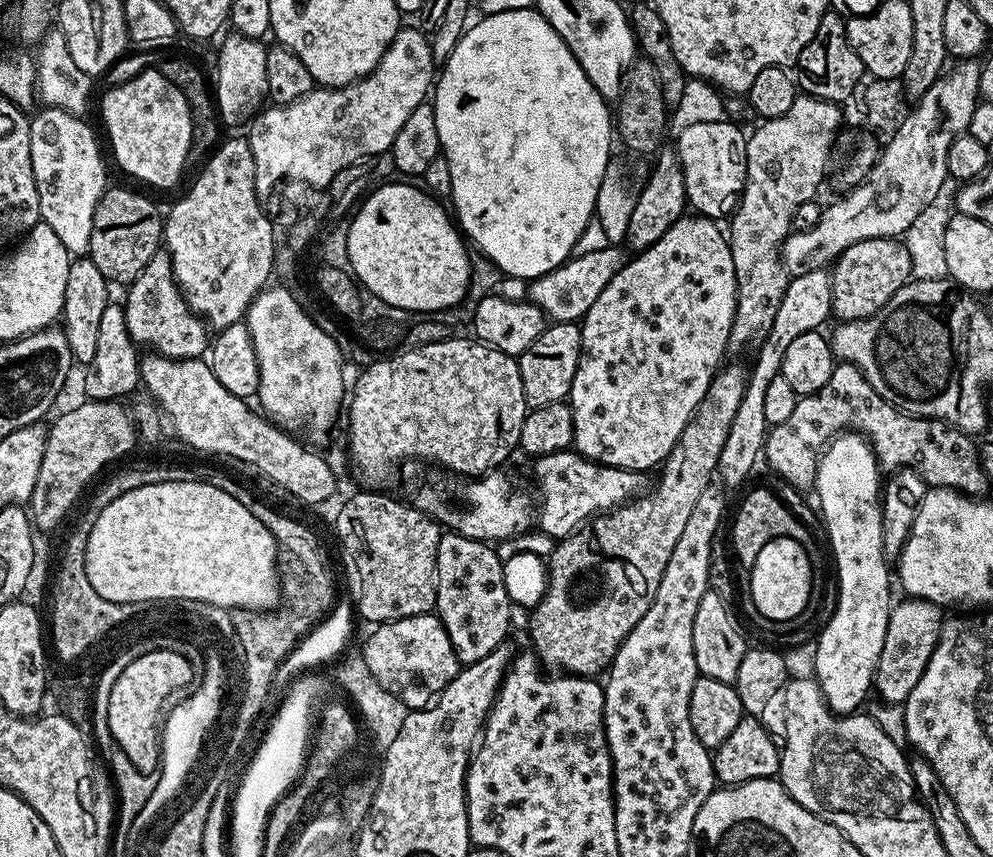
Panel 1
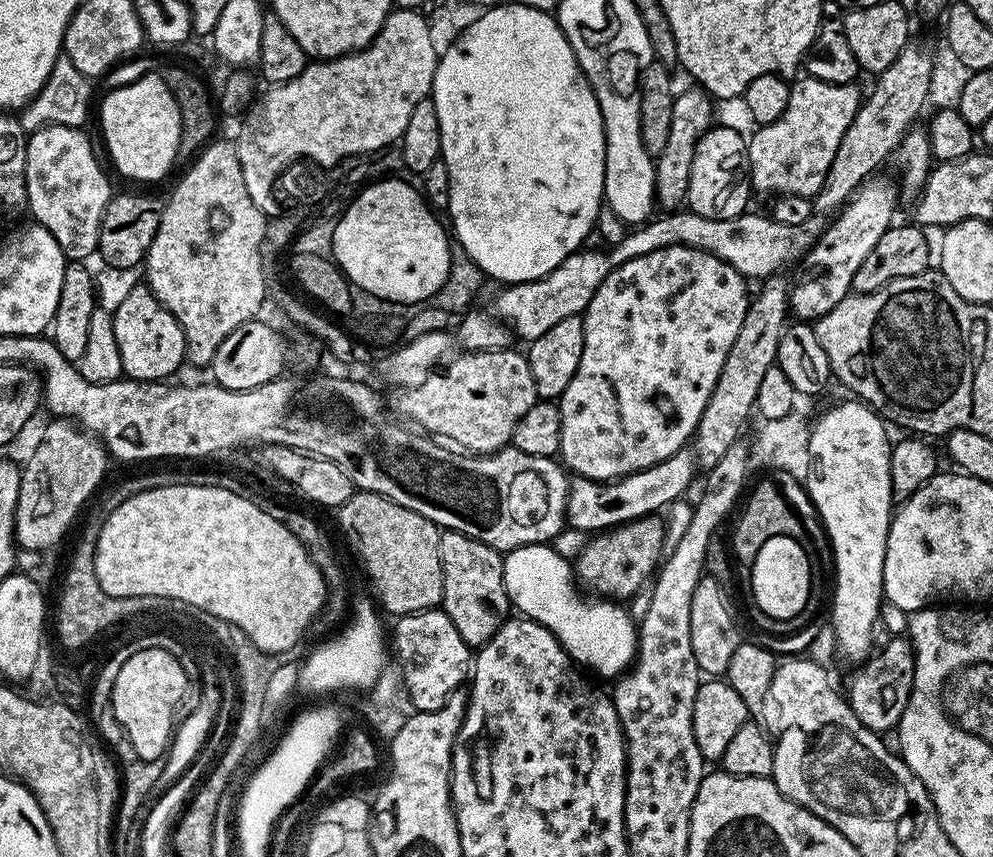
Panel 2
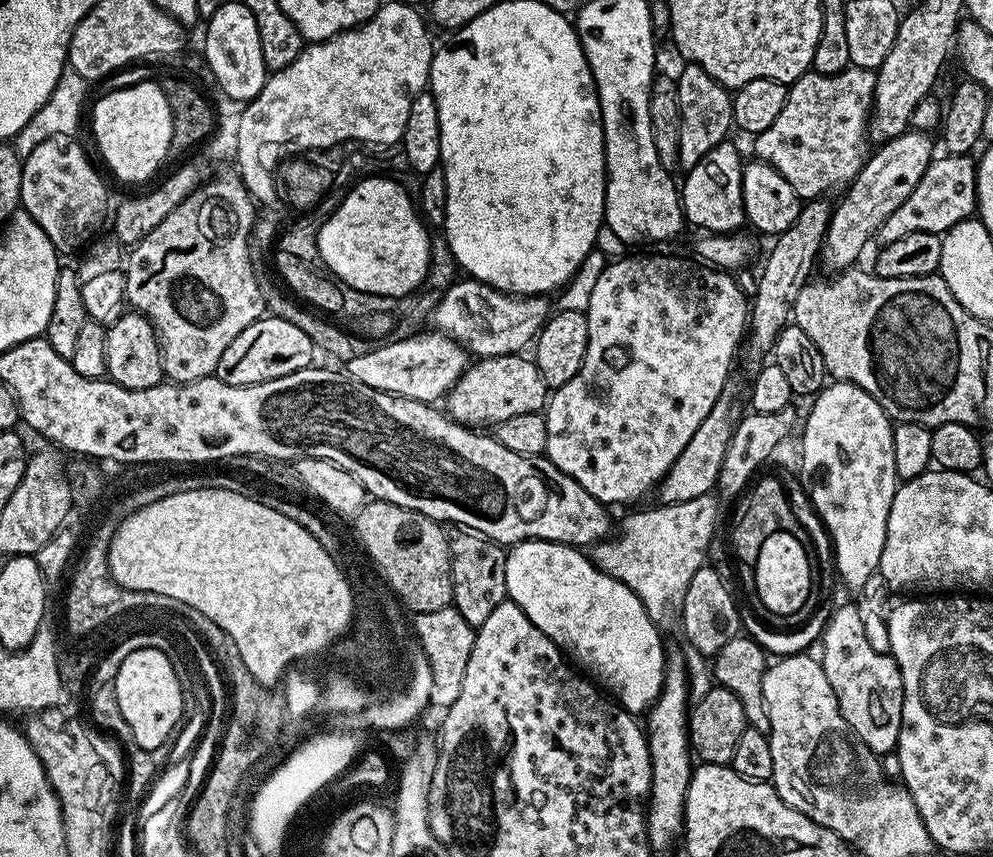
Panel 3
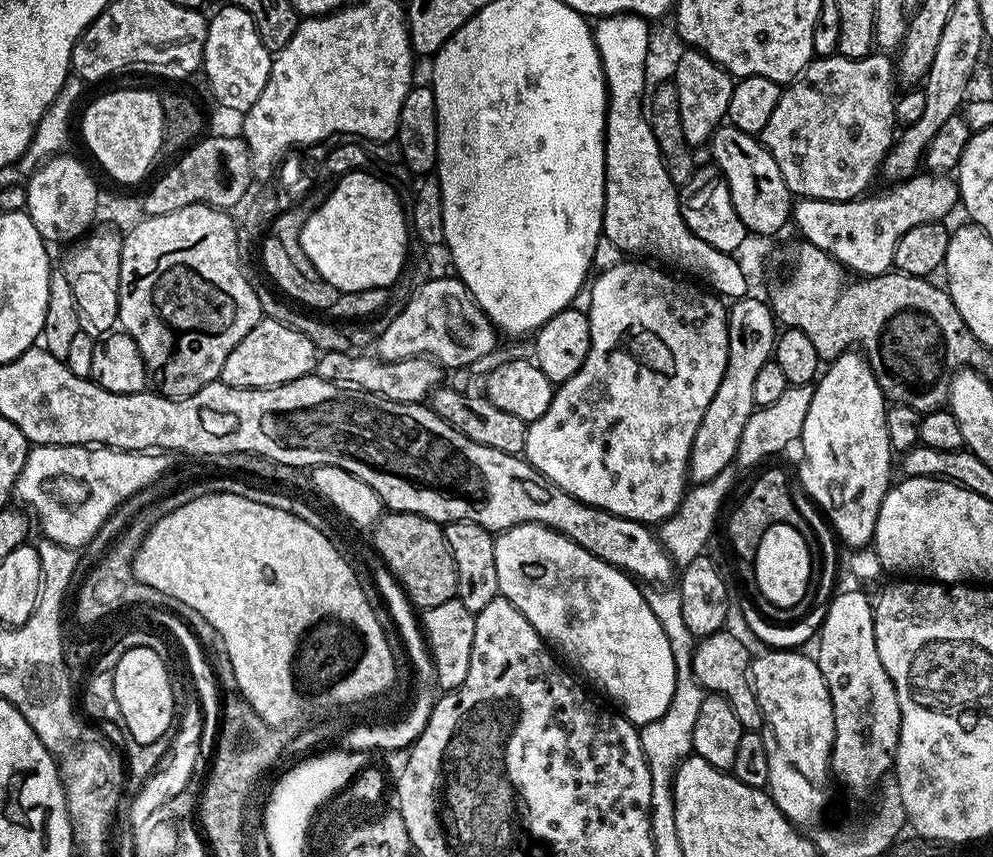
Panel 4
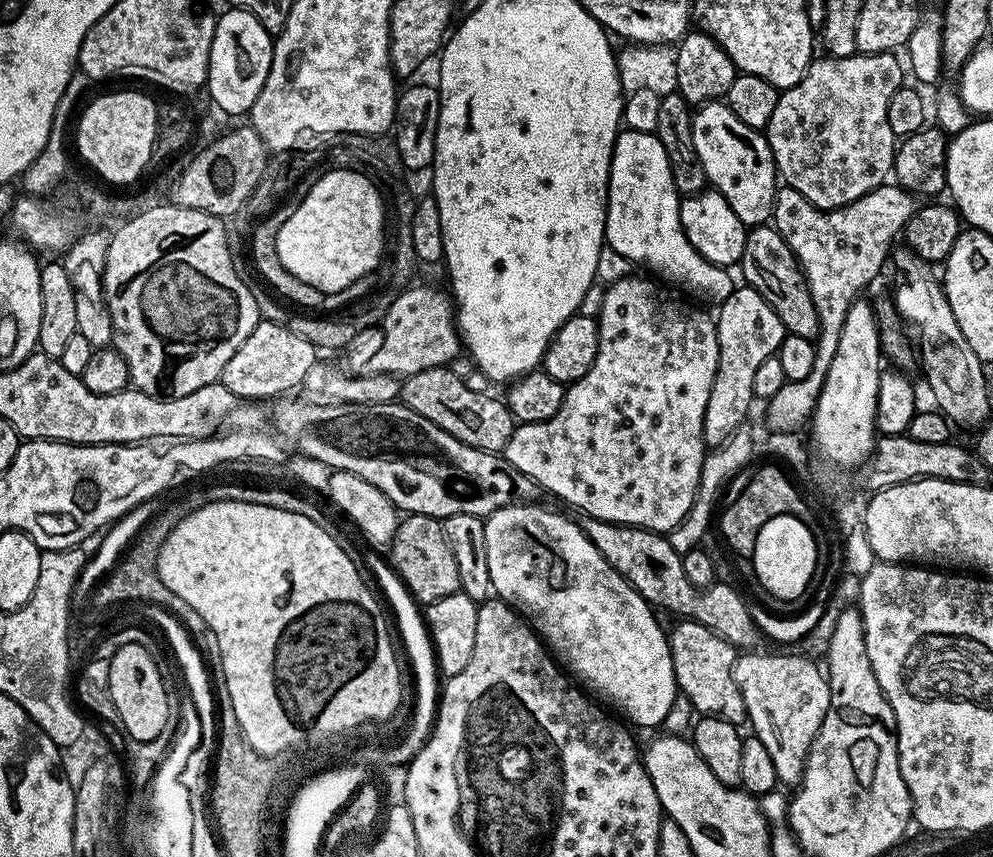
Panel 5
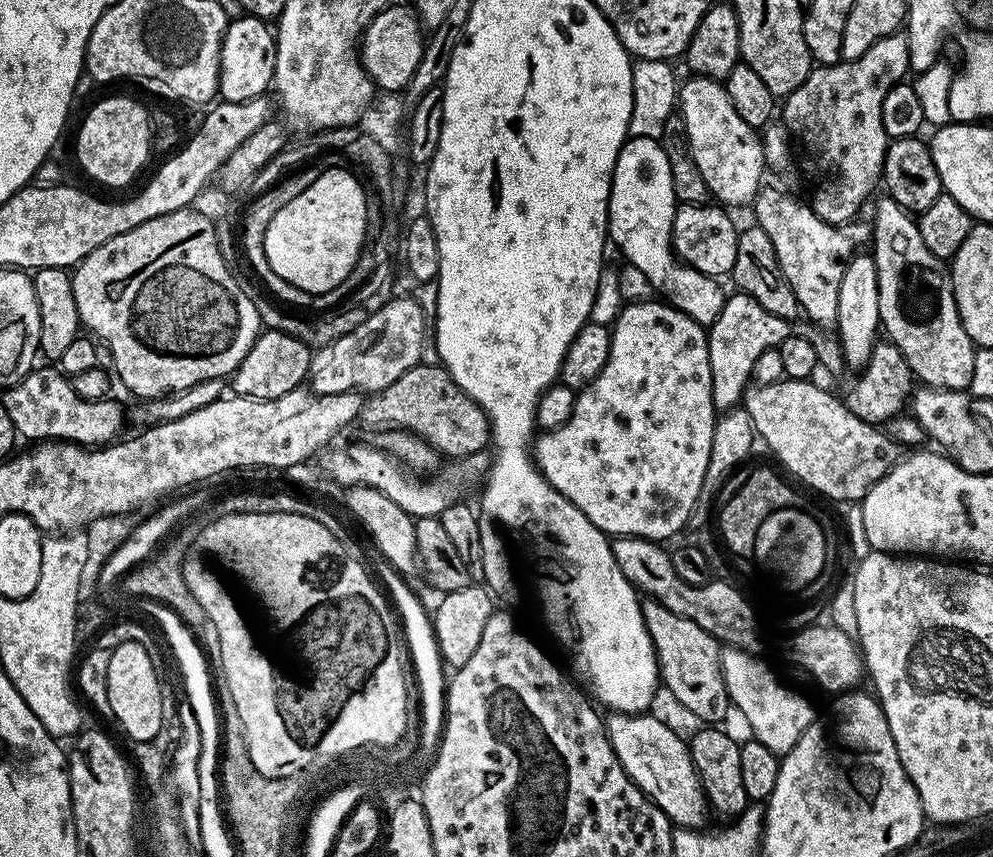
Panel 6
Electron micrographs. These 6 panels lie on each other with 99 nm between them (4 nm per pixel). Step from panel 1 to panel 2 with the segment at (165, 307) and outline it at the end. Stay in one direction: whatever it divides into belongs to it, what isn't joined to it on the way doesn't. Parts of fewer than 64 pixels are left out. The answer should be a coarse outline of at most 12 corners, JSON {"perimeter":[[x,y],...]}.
{"perimeter":[[147,286],[112,312],[129,380],[164,382],[186,360],[182,326]]}

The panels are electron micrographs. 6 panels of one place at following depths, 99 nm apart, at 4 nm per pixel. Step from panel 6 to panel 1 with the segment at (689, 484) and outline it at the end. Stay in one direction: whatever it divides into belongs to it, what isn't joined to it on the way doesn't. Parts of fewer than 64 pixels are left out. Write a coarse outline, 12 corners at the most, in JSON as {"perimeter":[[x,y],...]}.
{"perimeter":[[681,216],[580,324],[574,448],[663,465],[729,351],[732,246]]}

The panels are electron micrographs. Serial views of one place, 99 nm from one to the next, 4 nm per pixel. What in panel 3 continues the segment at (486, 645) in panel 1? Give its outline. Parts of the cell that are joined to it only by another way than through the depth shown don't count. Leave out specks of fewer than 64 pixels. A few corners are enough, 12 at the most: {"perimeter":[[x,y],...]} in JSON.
{"perimeter":[[468,530],[452,550],[452,604],[478,626],[505,603],[505,549]]}

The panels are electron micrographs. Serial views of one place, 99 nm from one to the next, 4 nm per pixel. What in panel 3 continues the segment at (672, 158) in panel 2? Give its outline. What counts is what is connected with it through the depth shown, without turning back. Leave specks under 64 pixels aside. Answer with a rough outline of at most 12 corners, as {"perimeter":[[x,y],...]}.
{"perimeter":[[702,66],[675,77],[679,167],[733,131],[733,93]]}

